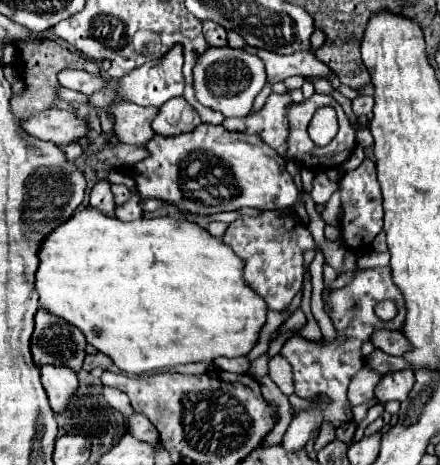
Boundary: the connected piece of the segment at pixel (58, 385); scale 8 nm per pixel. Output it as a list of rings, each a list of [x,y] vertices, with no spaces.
[[[51,364],[41,368],[41,382],[45,386],[45,392],[49,396],[49,402],[55,414],[63,410],[63,406],[79,386],[79,380],[71,368],[51,366]]]

